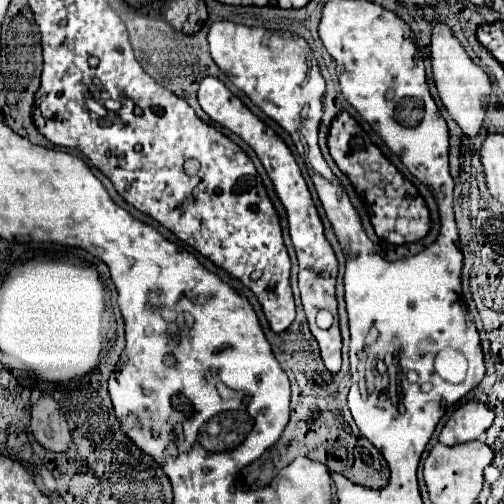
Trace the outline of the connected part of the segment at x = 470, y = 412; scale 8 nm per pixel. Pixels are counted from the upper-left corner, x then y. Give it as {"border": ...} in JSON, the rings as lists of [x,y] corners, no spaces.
{"border":[[[467,402],[459,406],[439,434],[439,442],[445,446],[455,446],[461,442],[477,440],[493,424],[493,412],[479,402]]]}

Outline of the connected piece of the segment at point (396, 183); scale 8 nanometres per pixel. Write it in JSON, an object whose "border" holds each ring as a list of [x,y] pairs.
{"border":[[[339,112],[329,128],[327,138],[329,152],[341,172],[351,180],[357,194],[365,198],[371,208],[371,224],[377,236],[389,244],[409,244],[425,238],[431,228],[429,210],[417,188],[381,154],[381,150],[369,140],[365,130],[347,114]]]}

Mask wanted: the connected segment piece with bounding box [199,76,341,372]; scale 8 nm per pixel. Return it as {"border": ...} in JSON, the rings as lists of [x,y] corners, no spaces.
{"border":[[[205,76],[199,84],[199,104],[203,108],[203,112],[215,120],[217,124],[225,126],[227,130],[235,132],[237,136],[241,136],[259,156],[261,164],[265,166],[269,178],[273,180],[275,192],[279,196],[279,200],[283,202],[287,216],[289,216],[289,234],[295,246],[295,254],[299,260],[299,290],[301,290],[301,300],[303,300],[303,310],[307,314],[307,322],[309,322],[309,330],[315,336],[319,350],[321,350],[321,358],[327,366],[329,372],[339,372],[341,370],[341,334],[339,334],[339,320],[335,318],[333,326],[329,330],[321,330],[315,324],[315,314],[319,308],[327,308],[333,312],[333,316],[337,316],[337,300],[335,300],[335,278],[337,278],[337,258],[335,252],[331,248],[331,244],[327,242],[325,234],[323,234],[323,222],[317,214],[317,208],[311,200],[311,194],[307,190],[305,178],[291,154],[291,150],[287,148],[287,144],[265,124],[261,122],[255,114],[251,114],[251,110],[229,92],[229,88],[215,76]]]}

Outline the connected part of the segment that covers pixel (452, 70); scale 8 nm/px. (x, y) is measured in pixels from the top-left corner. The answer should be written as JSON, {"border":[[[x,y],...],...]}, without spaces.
{"border":[[[437,24],[431,32],[431,62],[433,62],[435,86],[441,96],[443,106],[447,108],[451,118],[461,126],[465,136],[469,136],[469,138],[477,136],[481,130],[489,94],[491,94],[489,76],[469,58],[469,54],[459,44],[459,40],[453,36],[453,32],[447,24]]]}

